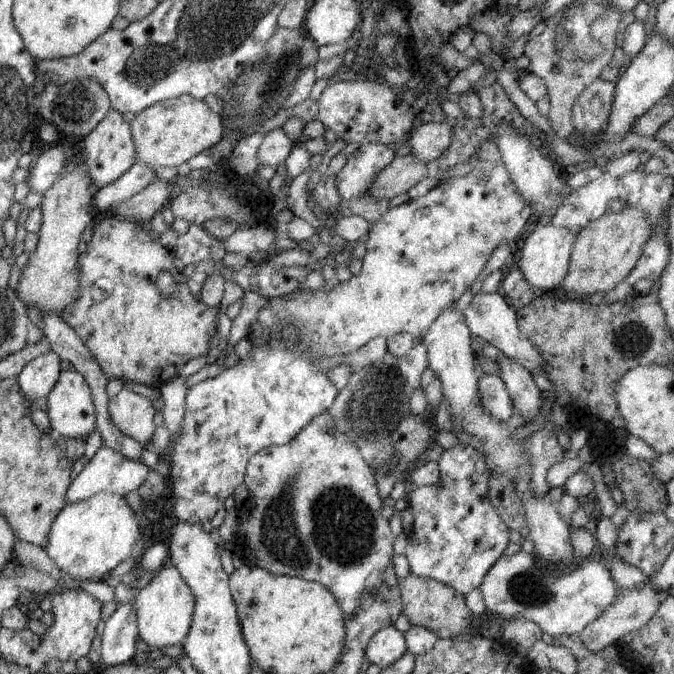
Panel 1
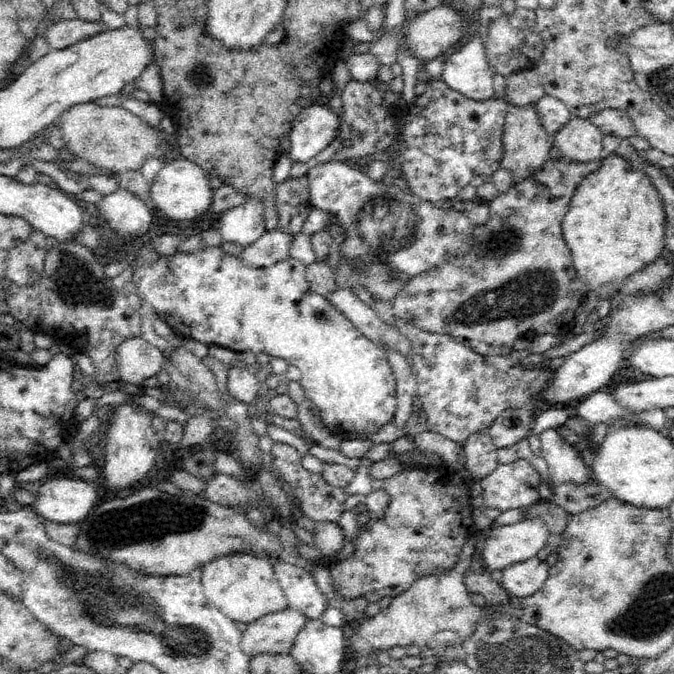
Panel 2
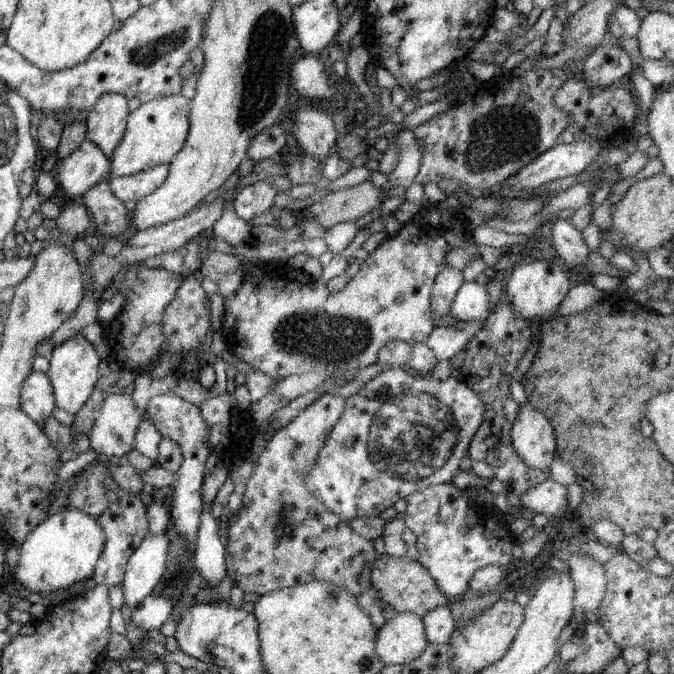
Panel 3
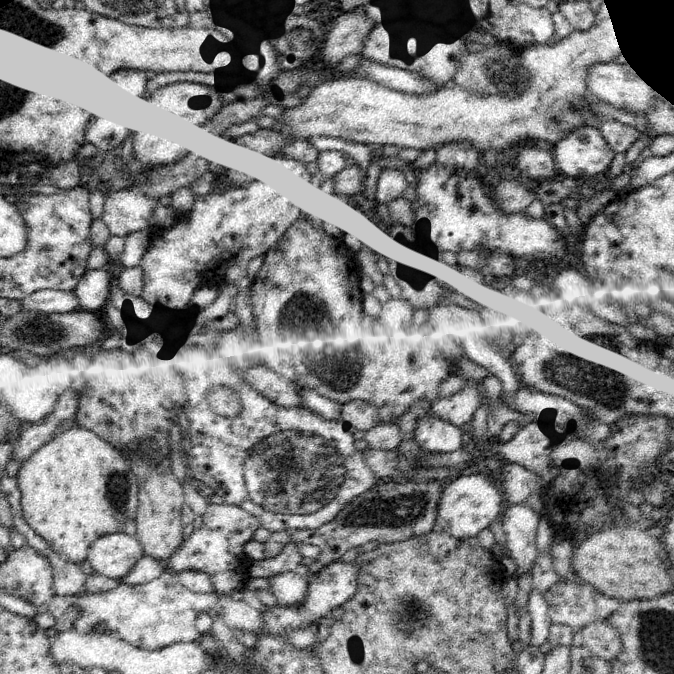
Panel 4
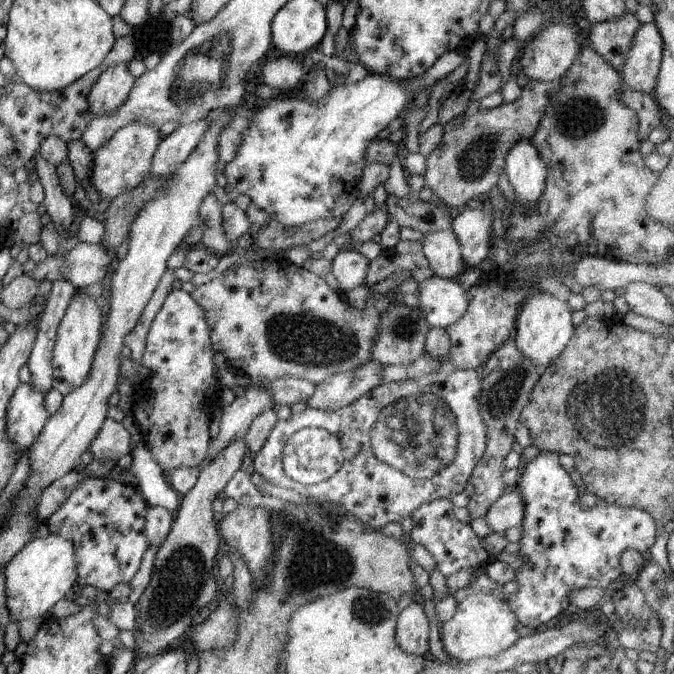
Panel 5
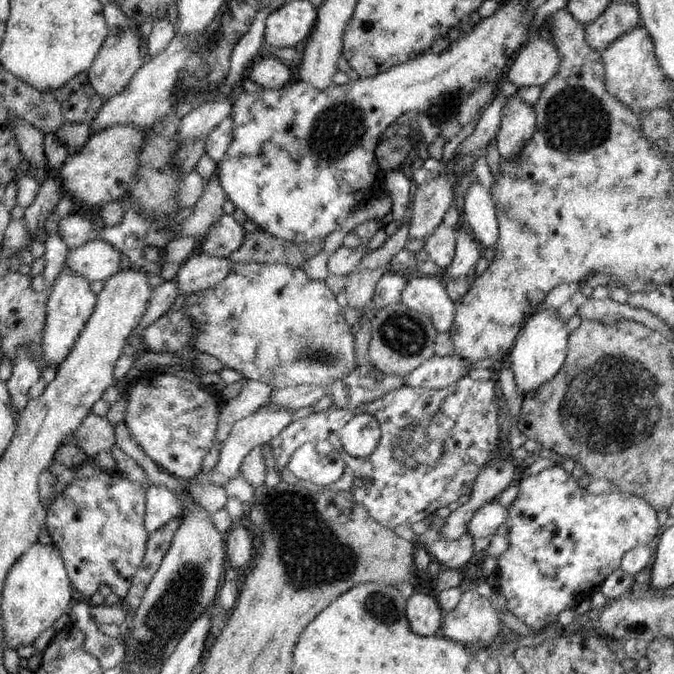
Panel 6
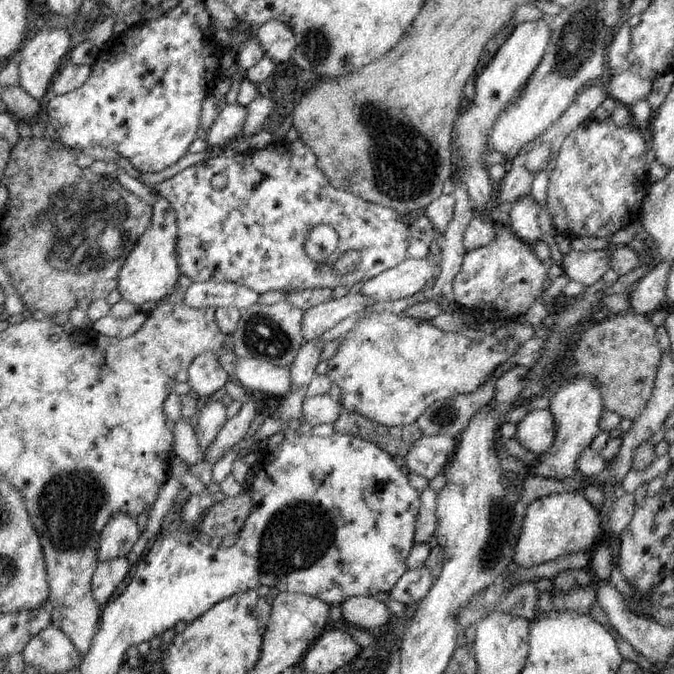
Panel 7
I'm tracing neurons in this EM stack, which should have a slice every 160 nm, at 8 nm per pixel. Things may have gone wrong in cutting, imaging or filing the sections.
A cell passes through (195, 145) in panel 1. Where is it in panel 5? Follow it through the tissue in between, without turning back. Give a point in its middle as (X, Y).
(121, 165)

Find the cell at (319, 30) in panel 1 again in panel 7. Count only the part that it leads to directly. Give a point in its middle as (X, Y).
(335, 649)

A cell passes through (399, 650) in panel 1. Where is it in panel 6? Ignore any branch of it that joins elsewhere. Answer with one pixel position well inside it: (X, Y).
(425, 615)

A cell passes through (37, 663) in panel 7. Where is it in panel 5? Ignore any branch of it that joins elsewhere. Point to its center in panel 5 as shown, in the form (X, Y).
(601, 5)

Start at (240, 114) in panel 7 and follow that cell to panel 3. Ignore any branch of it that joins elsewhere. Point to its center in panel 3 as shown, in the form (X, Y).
(550, 498)

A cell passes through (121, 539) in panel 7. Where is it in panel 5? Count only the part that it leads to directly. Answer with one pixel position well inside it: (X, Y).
(524, 167)

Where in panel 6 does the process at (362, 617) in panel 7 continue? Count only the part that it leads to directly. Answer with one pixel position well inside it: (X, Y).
(269, 73)

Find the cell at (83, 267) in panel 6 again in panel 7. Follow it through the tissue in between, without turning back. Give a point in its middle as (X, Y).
(534, 431)

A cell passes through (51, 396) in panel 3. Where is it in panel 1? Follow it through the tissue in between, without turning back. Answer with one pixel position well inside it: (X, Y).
(38, 379)

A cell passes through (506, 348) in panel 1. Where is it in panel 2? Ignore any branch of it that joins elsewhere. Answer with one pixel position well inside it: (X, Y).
(242, 224)

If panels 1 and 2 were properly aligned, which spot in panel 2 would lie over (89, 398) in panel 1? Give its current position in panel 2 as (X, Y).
(510, 525)

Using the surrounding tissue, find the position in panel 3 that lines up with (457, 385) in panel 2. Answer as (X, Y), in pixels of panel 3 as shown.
(237, 419)

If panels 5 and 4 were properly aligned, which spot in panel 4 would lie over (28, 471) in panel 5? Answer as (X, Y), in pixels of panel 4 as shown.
(50, 158)

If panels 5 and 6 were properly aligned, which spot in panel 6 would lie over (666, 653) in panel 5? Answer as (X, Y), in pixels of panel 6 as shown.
(658, 649)

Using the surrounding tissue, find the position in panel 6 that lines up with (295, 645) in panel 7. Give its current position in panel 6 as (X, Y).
(317, 28)

